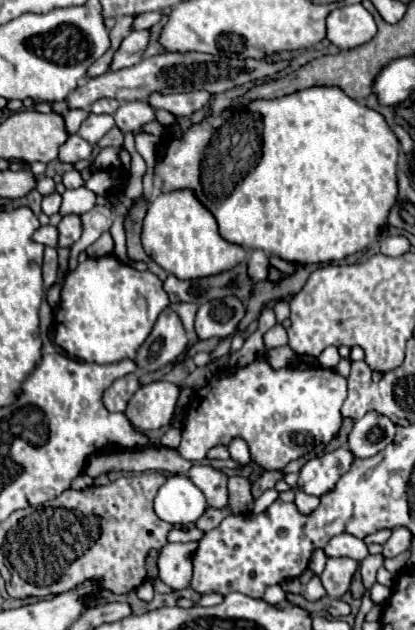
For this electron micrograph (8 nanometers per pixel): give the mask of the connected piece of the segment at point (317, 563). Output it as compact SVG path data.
M317 549L313 553L308 568L316 575L320 575L325 568L327 556L322 549Z

